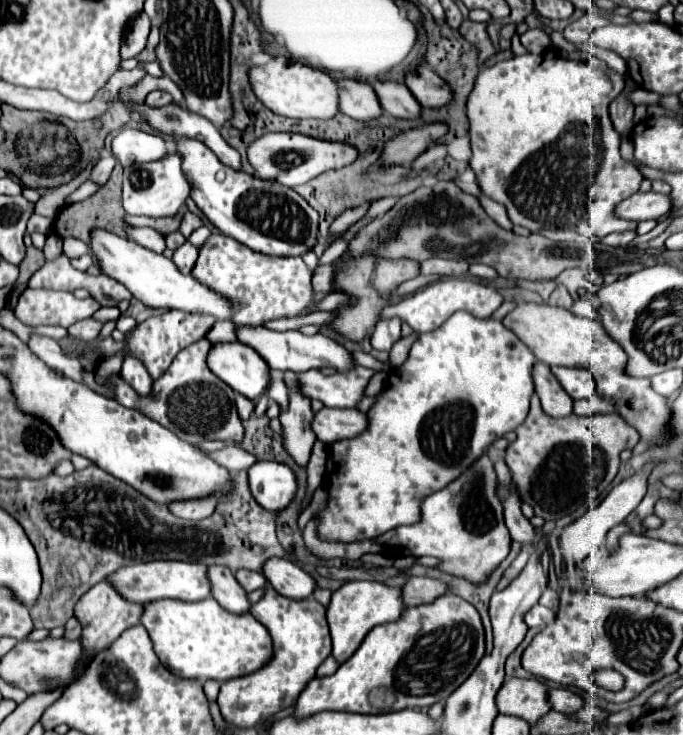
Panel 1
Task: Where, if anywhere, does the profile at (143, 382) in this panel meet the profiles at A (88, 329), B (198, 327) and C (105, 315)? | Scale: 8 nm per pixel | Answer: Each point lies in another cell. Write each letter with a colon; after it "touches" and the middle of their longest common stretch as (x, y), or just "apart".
A: apart
B: touches (142, 363)
C: apart

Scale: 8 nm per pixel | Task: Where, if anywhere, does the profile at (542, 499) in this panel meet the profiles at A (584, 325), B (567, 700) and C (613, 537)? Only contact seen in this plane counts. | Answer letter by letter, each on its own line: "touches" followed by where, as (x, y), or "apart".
A: touches (630, 424)
B: apart
C: apart

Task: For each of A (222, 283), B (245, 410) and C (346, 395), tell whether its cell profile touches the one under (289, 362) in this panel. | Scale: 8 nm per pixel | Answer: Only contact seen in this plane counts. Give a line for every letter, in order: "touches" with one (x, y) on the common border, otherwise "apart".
A: touches (251, 325)
B: apart
C: touches (308, 369)

